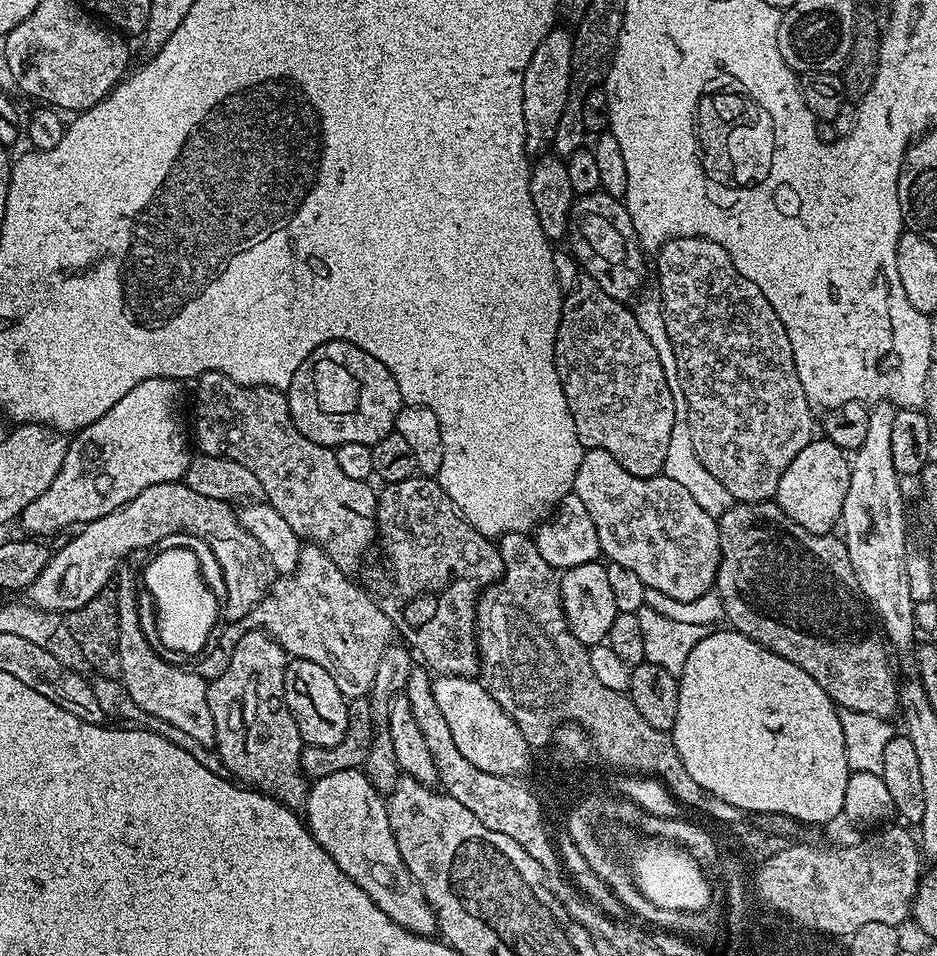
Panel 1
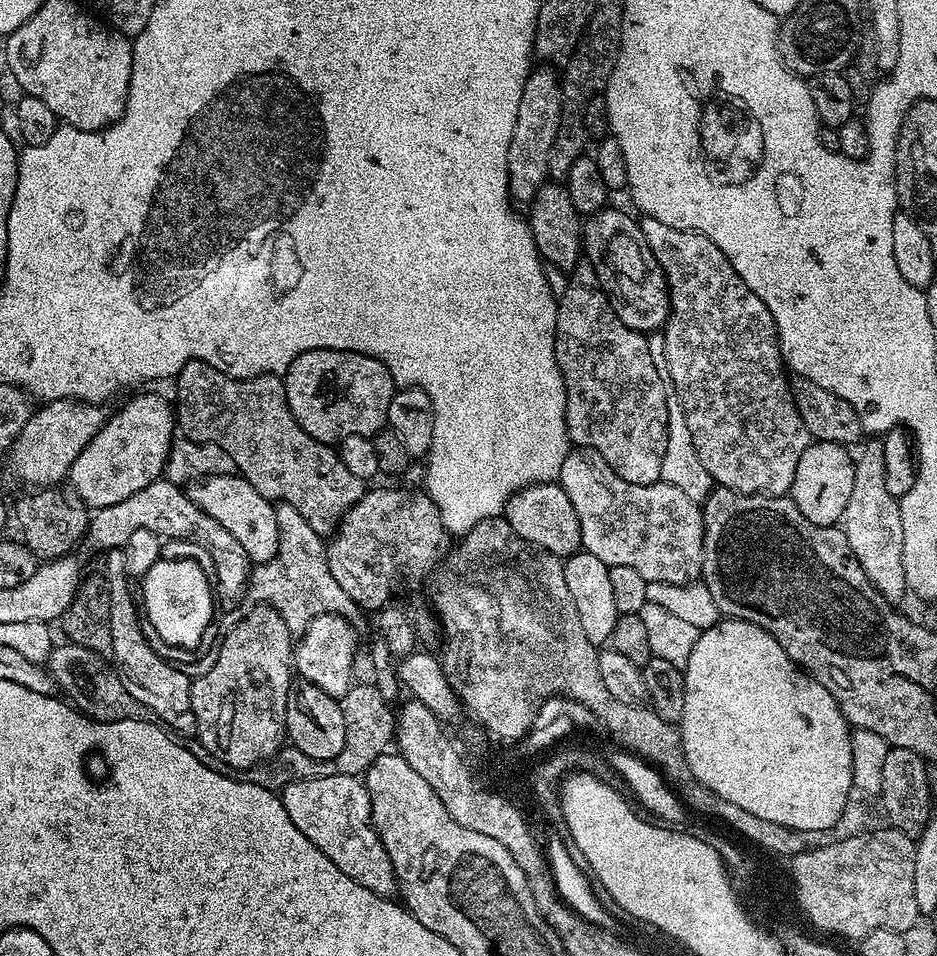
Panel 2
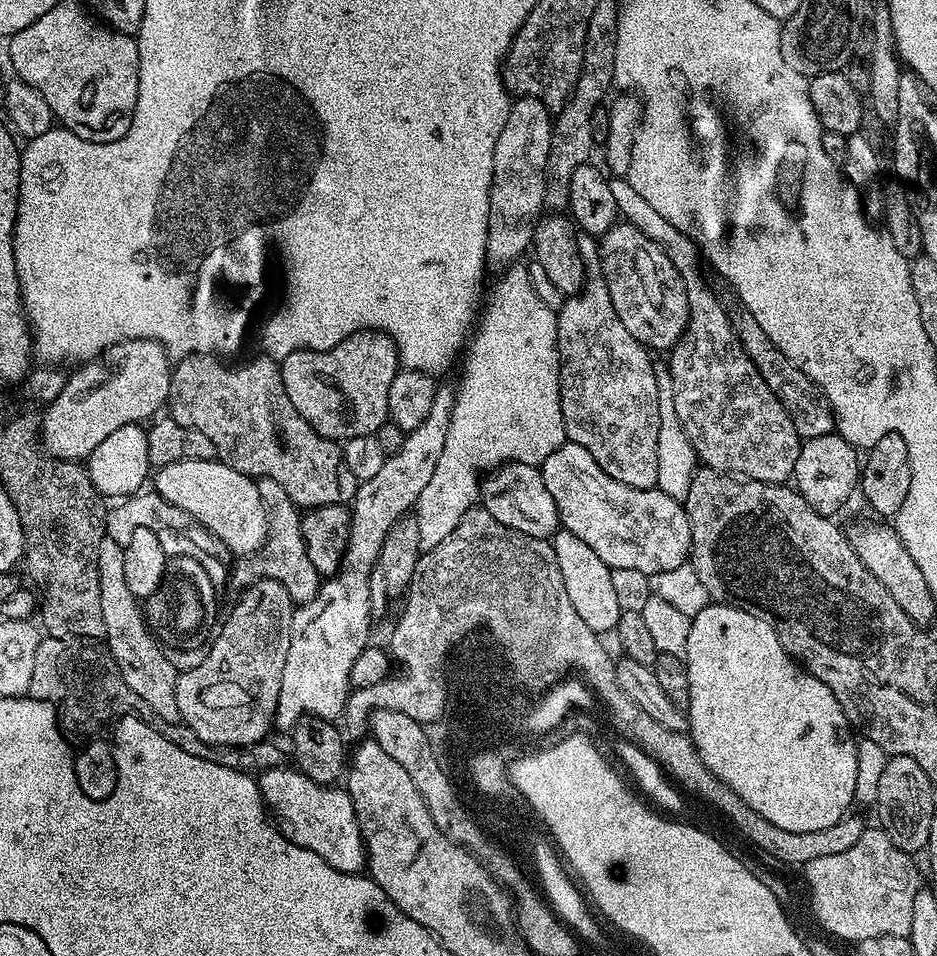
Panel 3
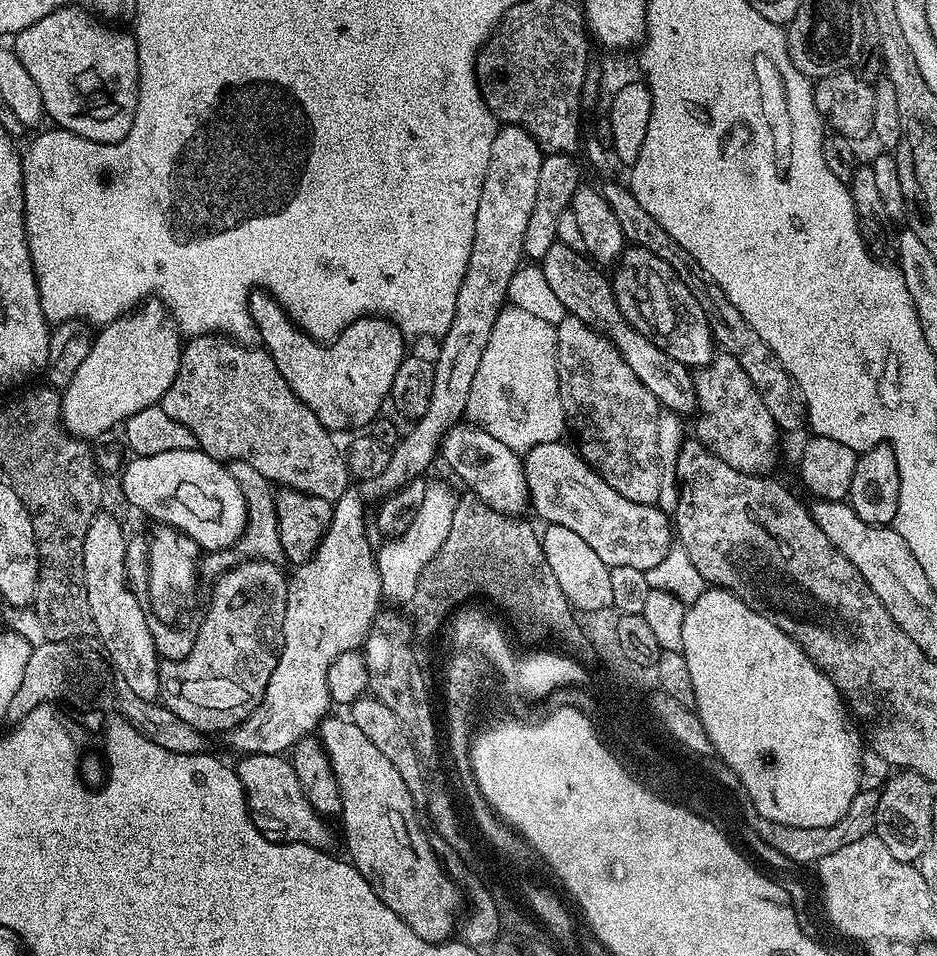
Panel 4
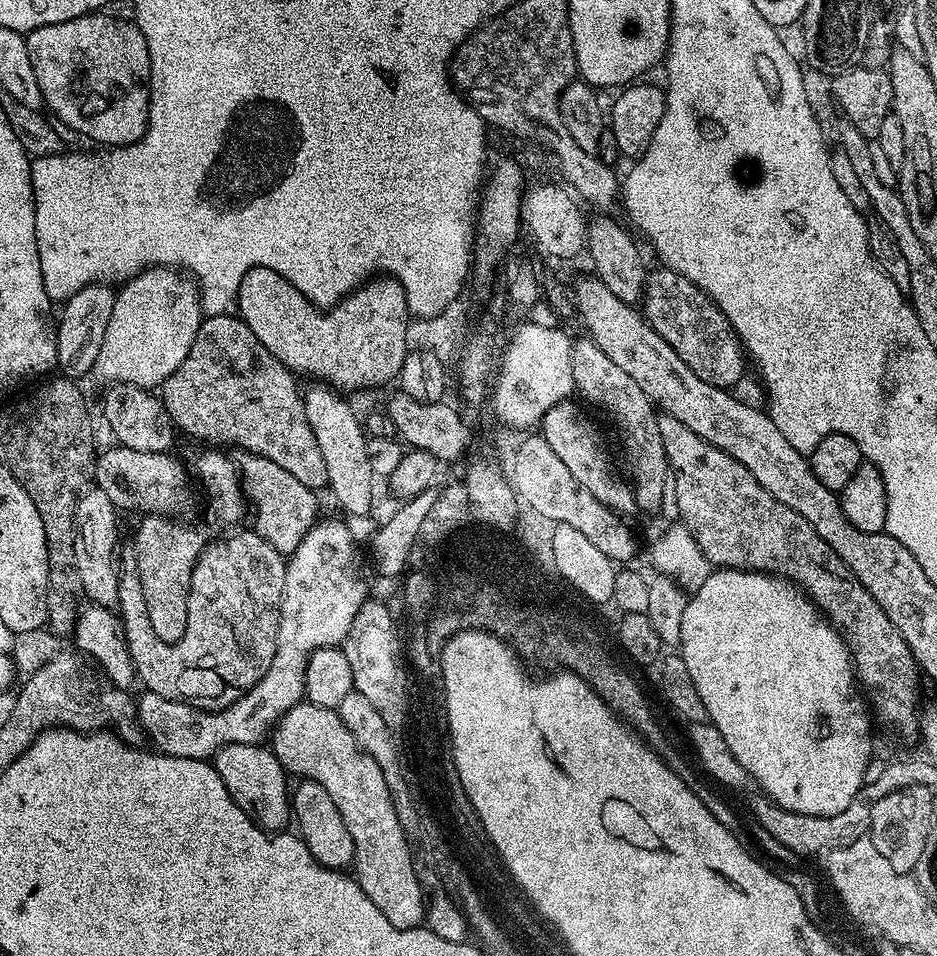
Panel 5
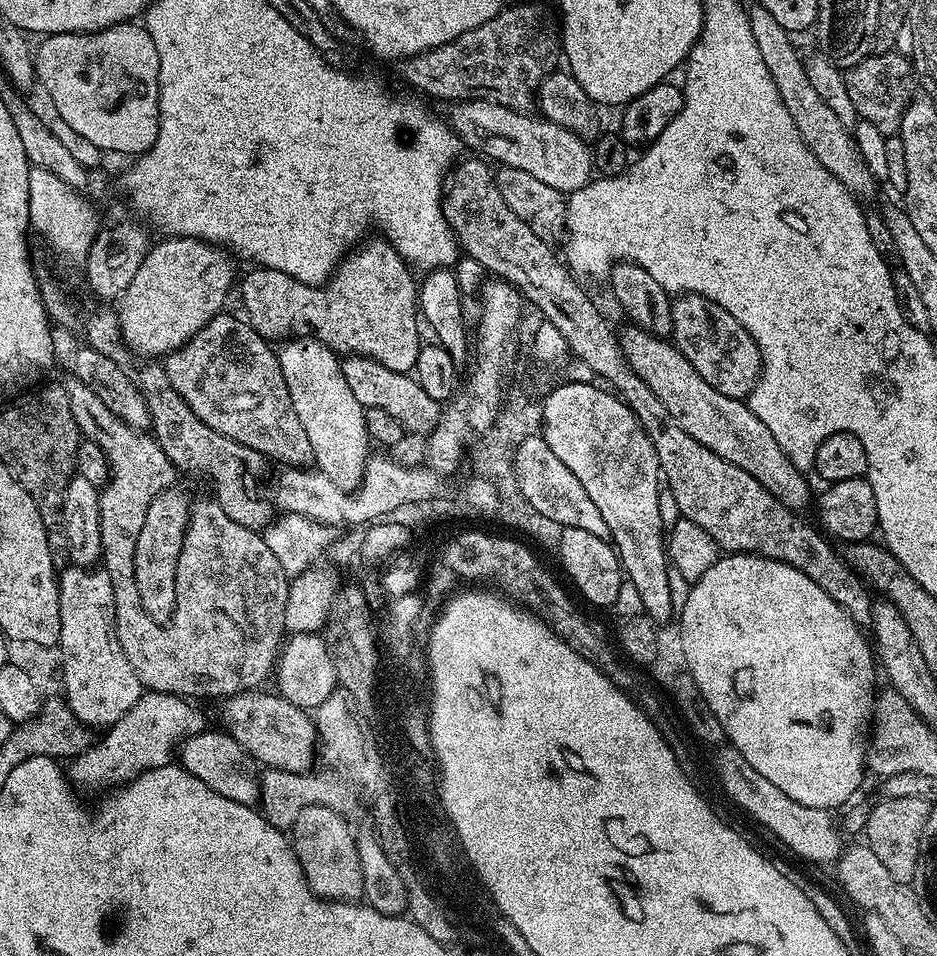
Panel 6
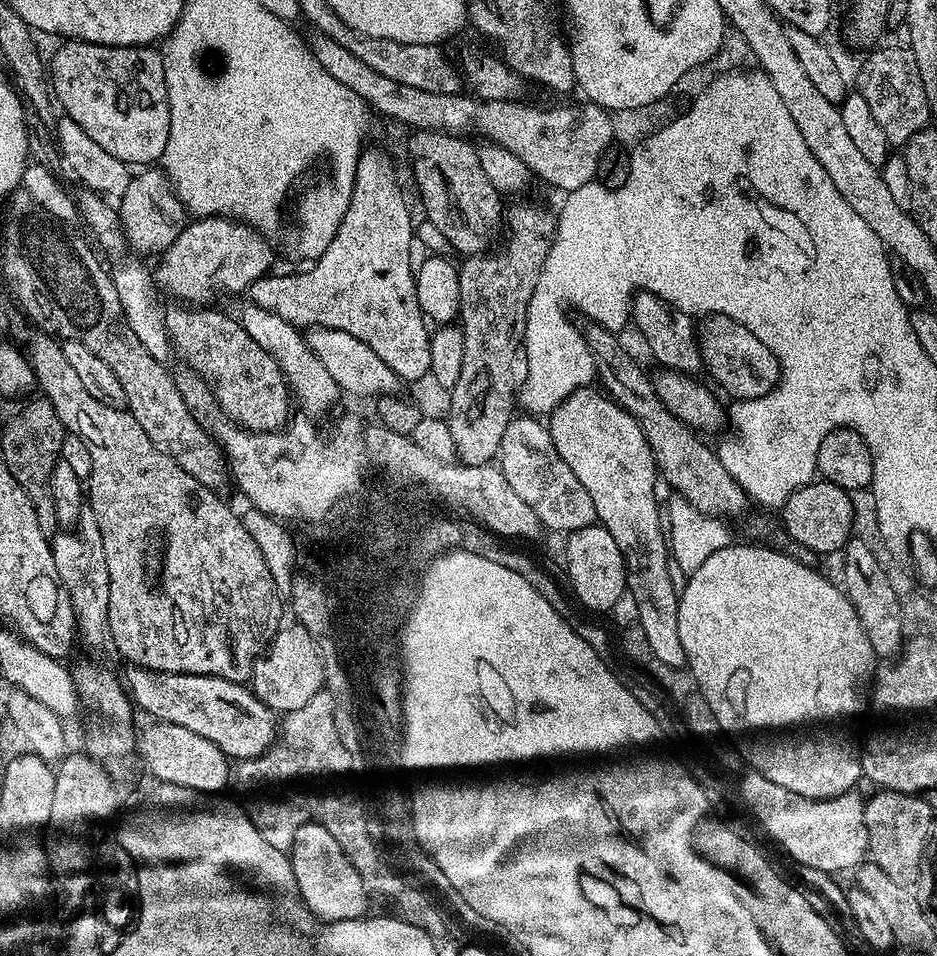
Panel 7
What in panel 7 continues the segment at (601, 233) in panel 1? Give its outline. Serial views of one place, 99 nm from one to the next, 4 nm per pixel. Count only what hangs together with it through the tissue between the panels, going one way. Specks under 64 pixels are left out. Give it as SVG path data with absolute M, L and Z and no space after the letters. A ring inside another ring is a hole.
M706 316L699 321L696 341L700 343L700 358L703 367L729 392L729 397L738 400L753 400L766 394L780 380L780 363L770 346L758 342L746 326L725 316Z

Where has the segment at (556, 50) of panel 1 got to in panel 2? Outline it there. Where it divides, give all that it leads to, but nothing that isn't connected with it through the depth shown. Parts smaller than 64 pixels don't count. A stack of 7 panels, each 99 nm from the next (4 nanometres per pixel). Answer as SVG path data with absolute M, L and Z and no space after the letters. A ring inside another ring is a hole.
M537 67L529 71L526 86L522 86L522 102L518 102L518 122L514 122L514 134L510 138L508 195L516 202L532 201L536 191L549 179L550 146L554 146L554 138L564 114L561 77L548 69L551 67L540 67L544 68Z

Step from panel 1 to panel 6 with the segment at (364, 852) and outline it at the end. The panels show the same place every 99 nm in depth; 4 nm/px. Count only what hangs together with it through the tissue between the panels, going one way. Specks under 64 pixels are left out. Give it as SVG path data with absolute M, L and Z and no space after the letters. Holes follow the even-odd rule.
M205 730L185 740L178 748L178 763L181 768L194 774L194 778L206 782L210 790L222 794L222 798L230 798L230 802L255 805L259 801L261 773L256 761L223 730Z

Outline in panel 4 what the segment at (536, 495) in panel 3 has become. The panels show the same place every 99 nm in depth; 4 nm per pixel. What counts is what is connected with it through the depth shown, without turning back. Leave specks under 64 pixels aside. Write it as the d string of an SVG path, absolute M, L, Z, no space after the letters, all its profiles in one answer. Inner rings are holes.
M461 422L453 426L443 438L440 458L469 487L467 489L491 509L515 517L529 509L529 486L521 455L479 425Z

